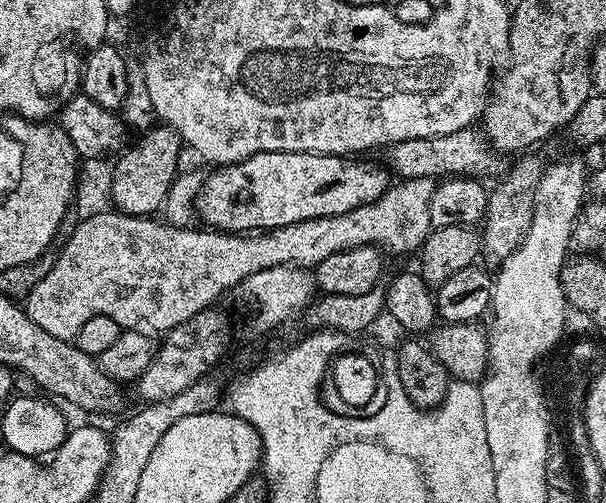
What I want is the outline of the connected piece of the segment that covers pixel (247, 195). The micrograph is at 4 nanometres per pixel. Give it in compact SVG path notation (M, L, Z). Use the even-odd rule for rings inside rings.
M261 153L254 155L248 159L236 163L235 165L223 165L213 170L211 177L207 176L202 183L202 190L198 193L196 202L196 213L200 218L201 224L209 227L214 231L224 233L236 233L239 235L249 234L251 231L269 231L271 229L279 229L280 227L288 227L292 223L300 223L308 219L320 219L321 217L335 217L336 215L344 215L348 211L352 211L361 205L372 203L376 199L380 199L392 187L392 177L385 168L382 169L378 165L364 165L360 159L347 159L346 157L333 157L332 155L324 155L323 153Z

